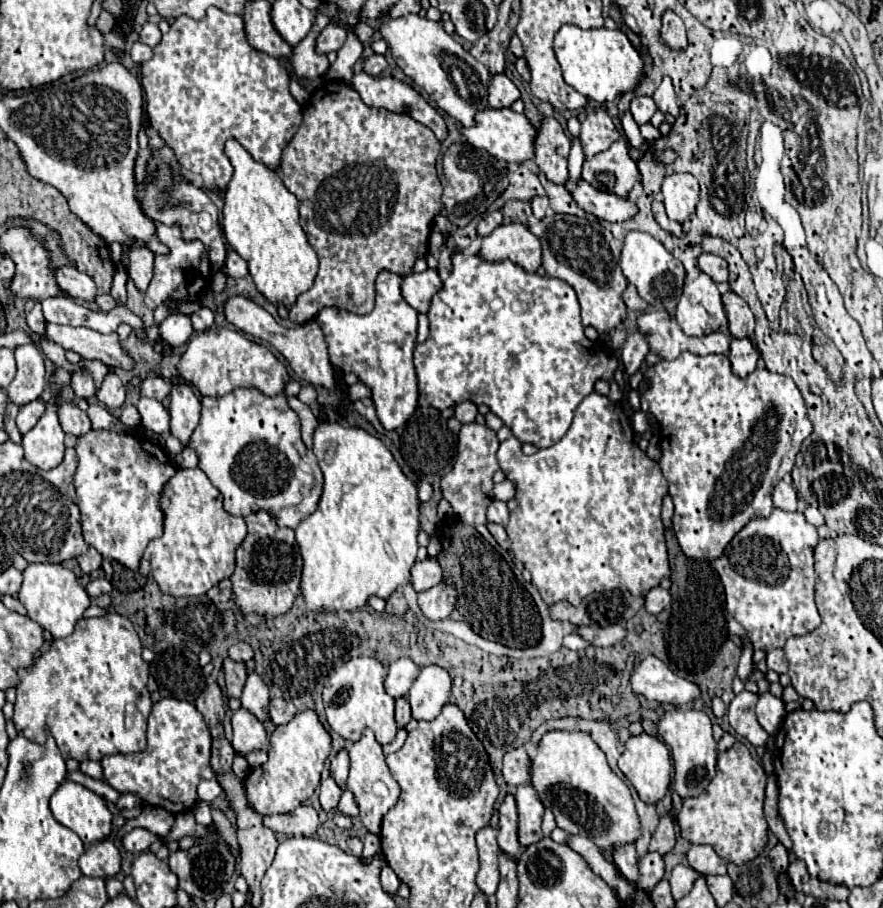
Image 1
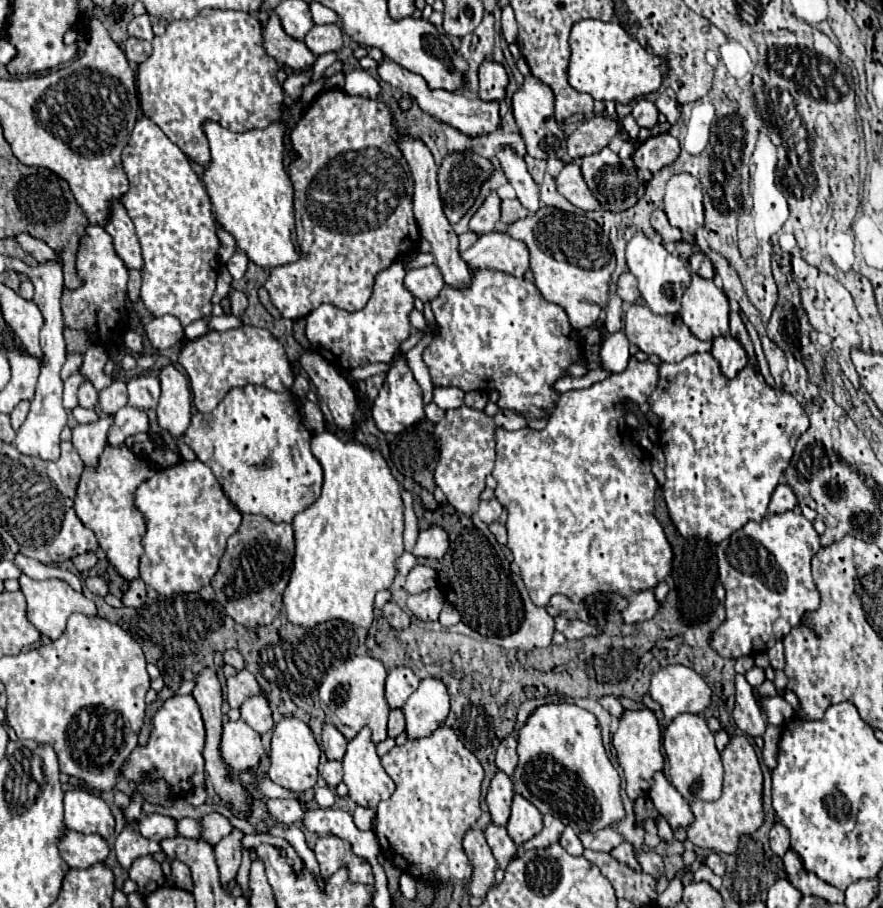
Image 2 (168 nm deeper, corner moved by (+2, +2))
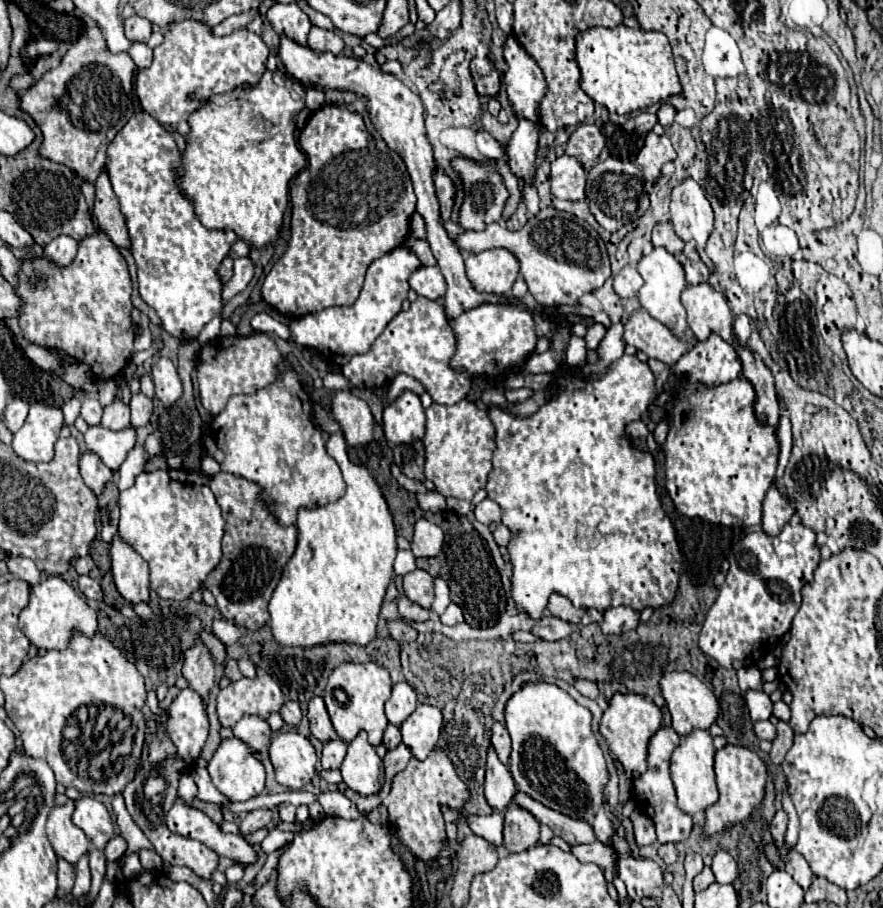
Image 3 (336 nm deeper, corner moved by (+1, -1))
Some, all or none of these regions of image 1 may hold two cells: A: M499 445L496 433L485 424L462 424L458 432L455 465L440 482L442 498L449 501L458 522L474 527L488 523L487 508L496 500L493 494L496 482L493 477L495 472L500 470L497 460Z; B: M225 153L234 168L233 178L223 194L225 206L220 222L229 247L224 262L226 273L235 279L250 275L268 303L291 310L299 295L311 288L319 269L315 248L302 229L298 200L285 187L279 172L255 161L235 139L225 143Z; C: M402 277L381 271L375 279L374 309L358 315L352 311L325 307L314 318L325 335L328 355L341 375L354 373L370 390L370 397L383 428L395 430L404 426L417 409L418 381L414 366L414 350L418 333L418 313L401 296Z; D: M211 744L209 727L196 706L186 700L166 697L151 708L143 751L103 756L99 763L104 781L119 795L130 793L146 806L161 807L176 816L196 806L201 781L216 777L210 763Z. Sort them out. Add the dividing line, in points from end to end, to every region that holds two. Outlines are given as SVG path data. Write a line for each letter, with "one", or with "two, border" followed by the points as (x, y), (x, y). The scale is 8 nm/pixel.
A: one
B: two, border (229, 248), (231, 247), (247, 263), (249, 274)
C: one
D: one

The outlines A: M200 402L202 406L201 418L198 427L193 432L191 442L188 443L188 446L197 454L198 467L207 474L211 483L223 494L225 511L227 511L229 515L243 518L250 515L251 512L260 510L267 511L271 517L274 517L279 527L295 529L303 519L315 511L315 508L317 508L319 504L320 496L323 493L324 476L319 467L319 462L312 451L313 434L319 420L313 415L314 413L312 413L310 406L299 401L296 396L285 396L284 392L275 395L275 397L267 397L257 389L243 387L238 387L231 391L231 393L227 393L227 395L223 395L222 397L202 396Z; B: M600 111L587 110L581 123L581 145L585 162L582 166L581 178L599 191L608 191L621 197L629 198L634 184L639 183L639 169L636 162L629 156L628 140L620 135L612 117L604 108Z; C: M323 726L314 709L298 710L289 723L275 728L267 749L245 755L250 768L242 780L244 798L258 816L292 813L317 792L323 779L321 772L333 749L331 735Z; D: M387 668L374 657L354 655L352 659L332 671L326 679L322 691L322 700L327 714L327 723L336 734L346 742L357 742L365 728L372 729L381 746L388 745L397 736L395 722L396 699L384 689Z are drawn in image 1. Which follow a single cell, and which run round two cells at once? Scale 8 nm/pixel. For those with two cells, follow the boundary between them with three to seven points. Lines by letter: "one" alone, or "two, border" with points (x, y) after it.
A: two, border (286, 396), (286, 403), (298, 416), (302, 442), (311, 450)
B: two, border (621, 135), (606, 149), (586, 158)
C: two, border (266, 749), (267, 760), (258, 766), (250, 768)
D: one

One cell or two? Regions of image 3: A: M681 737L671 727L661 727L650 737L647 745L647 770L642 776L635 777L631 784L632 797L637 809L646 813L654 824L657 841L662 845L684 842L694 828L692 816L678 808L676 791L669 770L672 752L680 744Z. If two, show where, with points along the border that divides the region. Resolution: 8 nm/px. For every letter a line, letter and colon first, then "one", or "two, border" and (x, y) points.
A: one

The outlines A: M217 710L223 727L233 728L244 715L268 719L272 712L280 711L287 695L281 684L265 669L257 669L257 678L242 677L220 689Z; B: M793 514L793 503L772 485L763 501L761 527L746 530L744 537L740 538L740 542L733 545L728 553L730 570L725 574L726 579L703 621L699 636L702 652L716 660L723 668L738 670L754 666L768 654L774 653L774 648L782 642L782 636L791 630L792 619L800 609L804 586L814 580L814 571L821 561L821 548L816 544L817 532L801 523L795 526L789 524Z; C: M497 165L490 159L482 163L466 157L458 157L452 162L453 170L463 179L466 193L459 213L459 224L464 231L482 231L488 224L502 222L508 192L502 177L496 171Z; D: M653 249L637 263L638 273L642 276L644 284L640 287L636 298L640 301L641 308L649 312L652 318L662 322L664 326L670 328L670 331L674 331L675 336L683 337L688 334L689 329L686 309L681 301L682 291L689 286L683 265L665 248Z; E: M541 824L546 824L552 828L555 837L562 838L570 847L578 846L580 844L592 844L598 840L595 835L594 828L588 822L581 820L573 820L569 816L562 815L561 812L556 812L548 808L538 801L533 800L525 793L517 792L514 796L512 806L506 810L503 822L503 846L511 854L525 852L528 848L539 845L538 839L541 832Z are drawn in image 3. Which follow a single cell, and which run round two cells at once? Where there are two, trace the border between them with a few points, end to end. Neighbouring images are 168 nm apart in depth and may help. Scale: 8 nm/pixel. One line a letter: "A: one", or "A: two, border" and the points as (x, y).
A: one
B: two, border (787, 523), (776, 535), (767, 533), (761, 526)
C: one
D: one
E: two, border (513, 802), (524, 807), (541, 823)

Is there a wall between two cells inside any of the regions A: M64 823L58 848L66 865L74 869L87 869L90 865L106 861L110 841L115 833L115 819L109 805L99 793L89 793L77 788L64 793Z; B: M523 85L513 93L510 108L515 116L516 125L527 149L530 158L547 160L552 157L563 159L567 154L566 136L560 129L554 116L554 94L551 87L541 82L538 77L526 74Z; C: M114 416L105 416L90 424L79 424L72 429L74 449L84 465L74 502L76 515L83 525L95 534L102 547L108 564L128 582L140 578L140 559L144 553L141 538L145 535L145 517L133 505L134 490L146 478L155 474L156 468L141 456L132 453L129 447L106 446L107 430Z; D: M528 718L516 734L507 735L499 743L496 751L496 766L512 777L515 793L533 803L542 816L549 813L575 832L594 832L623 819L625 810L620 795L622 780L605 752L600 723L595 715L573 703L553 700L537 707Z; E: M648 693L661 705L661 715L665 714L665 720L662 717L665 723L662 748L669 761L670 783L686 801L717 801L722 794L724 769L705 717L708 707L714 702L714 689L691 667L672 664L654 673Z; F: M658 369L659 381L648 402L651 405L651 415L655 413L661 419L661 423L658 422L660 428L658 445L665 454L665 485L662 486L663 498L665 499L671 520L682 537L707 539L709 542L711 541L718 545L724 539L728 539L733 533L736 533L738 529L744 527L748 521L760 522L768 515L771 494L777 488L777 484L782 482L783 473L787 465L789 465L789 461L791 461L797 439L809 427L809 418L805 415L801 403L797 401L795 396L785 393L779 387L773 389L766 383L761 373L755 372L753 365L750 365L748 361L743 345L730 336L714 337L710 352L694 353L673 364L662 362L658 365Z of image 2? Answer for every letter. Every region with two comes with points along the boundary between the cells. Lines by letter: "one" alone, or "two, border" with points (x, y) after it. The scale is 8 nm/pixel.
A: two, border (65, 828), (71, 828), (84, 833), (95, 833), (109, 841)
B: one
C: two, border (106, 446), (99, 455), (99, 463), (96, 468), (84, 468)
D: two, border (516, 734), (515, 750), (517, 762), (512, 776)
E: two, border (704, 715), (682, 712), (665, 724)
F: two, border (710, 351), (710, 355), (718, 365), (718, 368), (728, 378), (732, 378), (749, 364)

